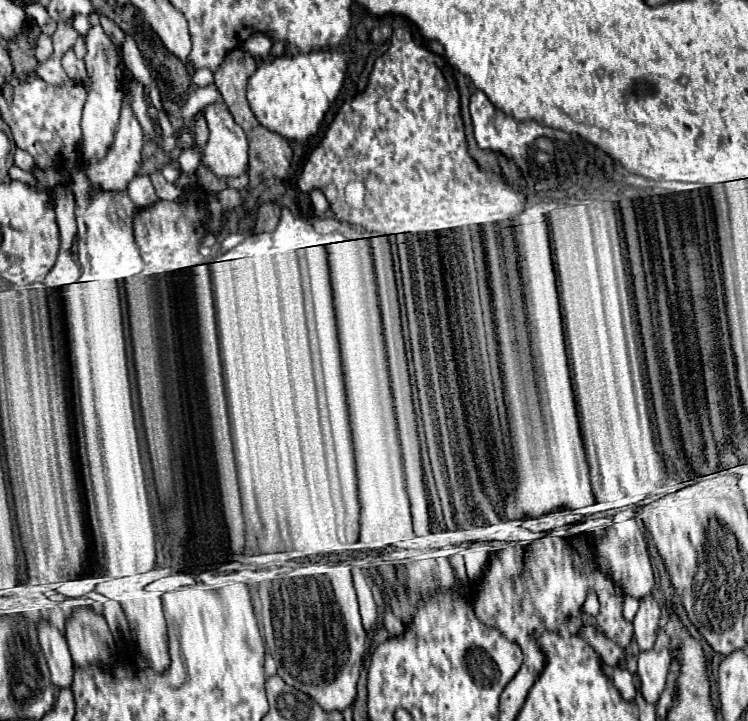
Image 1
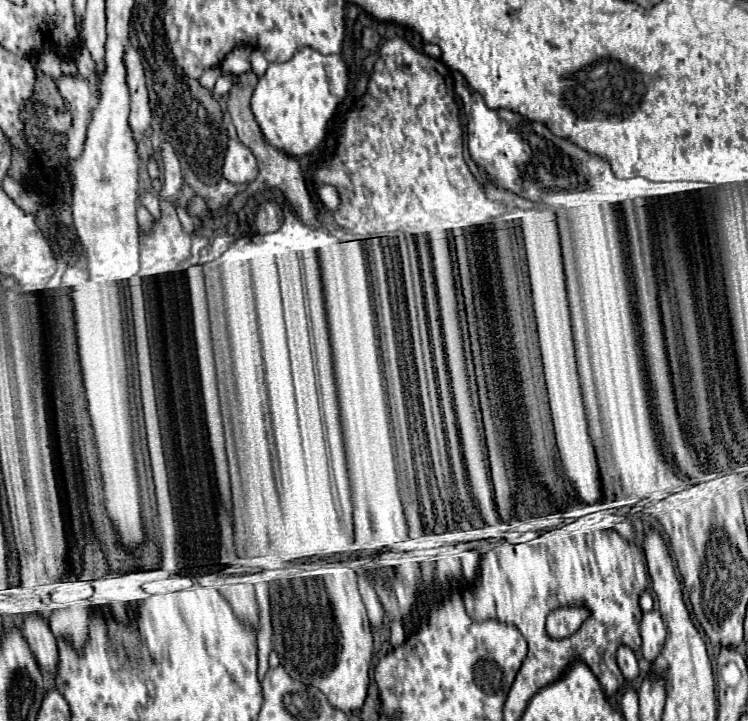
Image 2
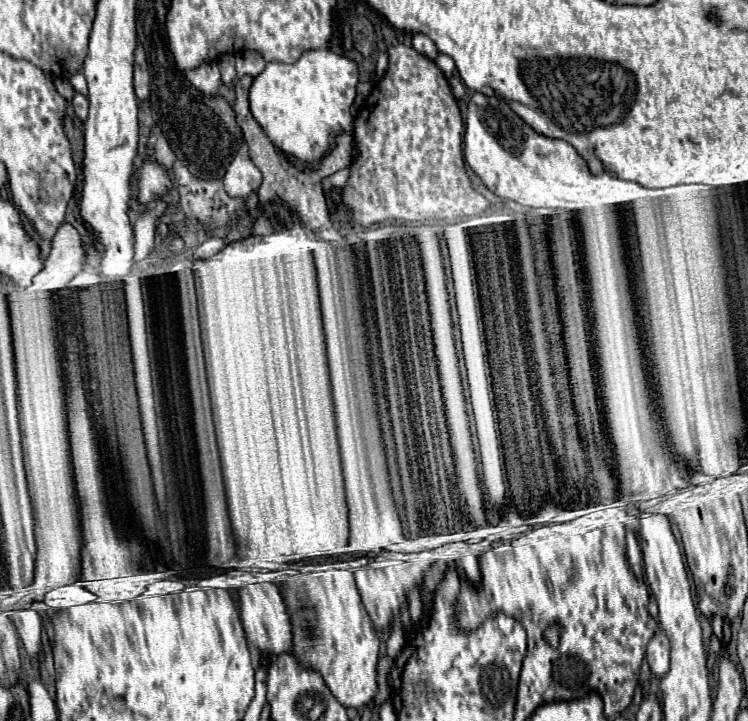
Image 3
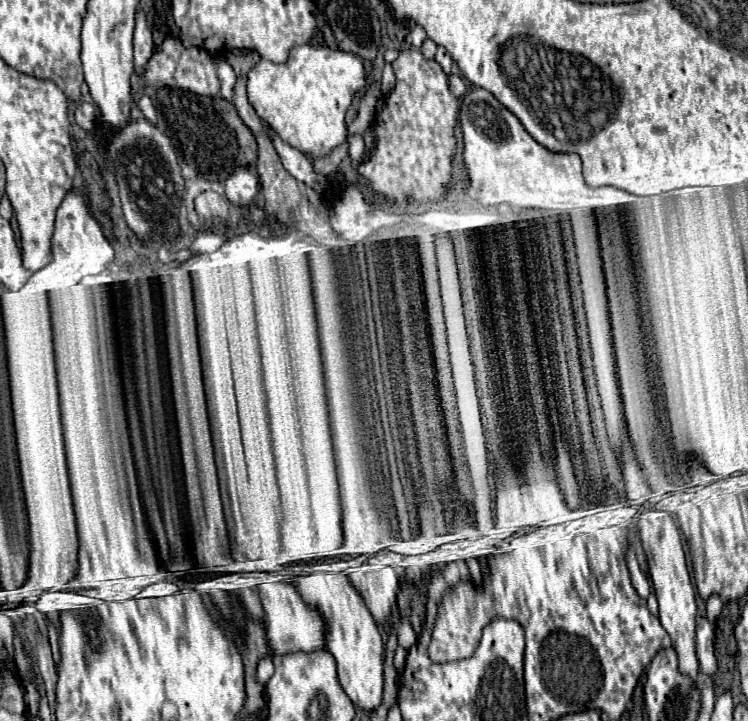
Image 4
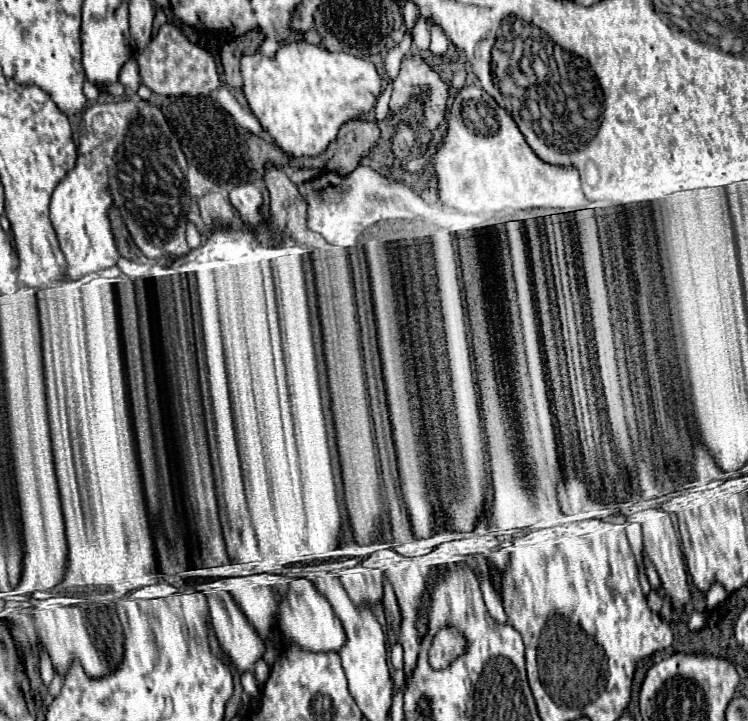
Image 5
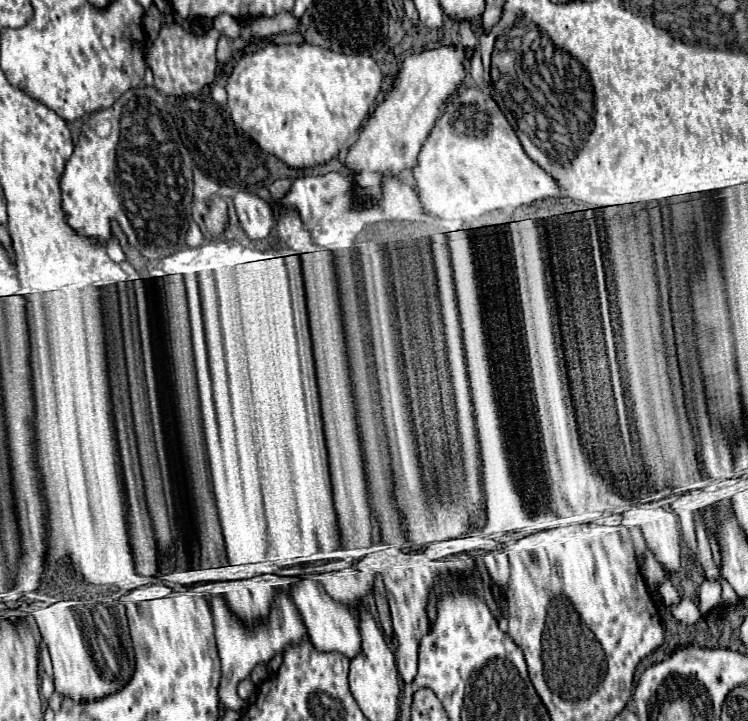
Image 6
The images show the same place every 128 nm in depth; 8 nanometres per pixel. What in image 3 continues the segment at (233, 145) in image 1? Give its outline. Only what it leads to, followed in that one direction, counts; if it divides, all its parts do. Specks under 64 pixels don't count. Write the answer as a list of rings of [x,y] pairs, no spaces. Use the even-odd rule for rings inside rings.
[[[236,154],[224,174],[226,192],[230,196],[246,198],[250,192],[254,192],[260,186],[260,182],[262,182],[262,174],[254,166],[254,162],[250,158]]]

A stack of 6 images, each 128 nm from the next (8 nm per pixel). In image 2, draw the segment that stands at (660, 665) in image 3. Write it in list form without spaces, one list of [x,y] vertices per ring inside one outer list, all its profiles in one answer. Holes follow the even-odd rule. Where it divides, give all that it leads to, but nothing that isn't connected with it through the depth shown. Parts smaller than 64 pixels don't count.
[[[650,610],[650,612],[642,612],[642,620],[640,620],[640,636],[642,636],[642,654],[644,658],[656,660],[664,636],[666,636],[666,628],[664,622],[660,618],[658,610]]]

